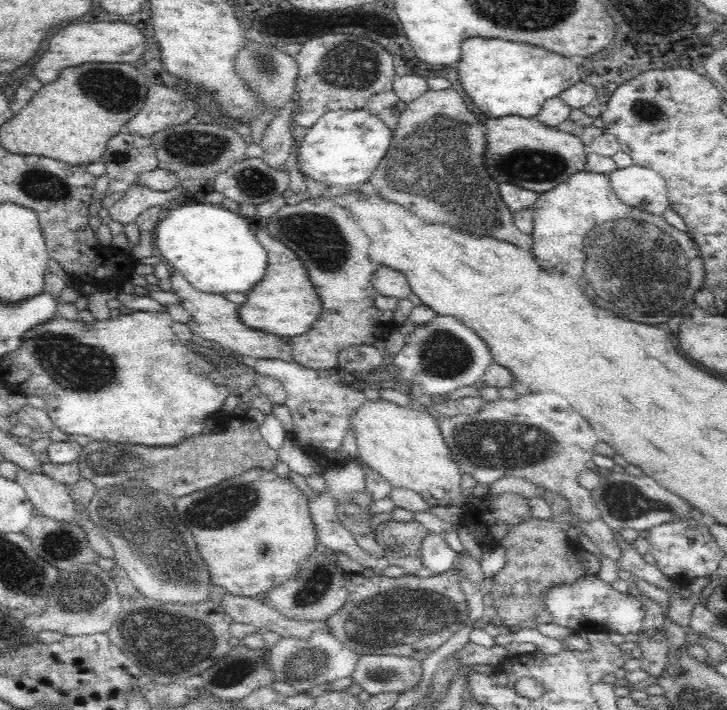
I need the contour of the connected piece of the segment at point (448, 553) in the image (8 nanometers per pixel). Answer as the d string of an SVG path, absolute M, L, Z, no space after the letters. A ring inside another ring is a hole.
M427 531L420 546L422 560L429 574L442 574L454 568L457 553L450 548L443 535Z

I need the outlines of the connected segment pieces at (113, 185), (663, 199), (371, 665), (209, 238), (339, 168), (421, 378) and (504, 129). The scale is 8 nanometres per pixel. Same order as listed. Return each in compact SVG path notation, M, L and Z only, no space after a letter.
M124 129L108 138L106 148L98 161L104 164L105 173L110 178L106 190L109 194L124 193L136 183L139 174L158 166L151 139L128 133Z
M631 165L613 170L608 177L623 204L655 216L662 215L669 208L664 178L655 170Z
M362 654L358 657L353 682L368 694L405 693L414 690L423 676L422 662L393 654Z
M184 199L163 213L154 228L153 244L158 248L161 256L198 290L212 294L224 294L224 292L245 294L252 286L256 286L256 282L264 278L266 262L268 262L267 253L255 238L253 227L246 217L224 206L220 208L220 205Z
M364 109L330 111L307 130L300 144L297 164L306 176L318 182L350 187L364 184L386 154L392 136L392 131L378 115Z
M436 316L432 322L414 328L405 344L389 358L390 366L398 366L400 379L414 382L421 394L442 395L460 386L472 386L481 380L484 370L492 364L492 355L484 343L468 326L452 316Z
M510 115L488 118L483 123L486 124L486 150L482 161L484 169L496 182L510 182L540 194L565 182L572 174L585 170L587 147L580 137L546 126L537 116Z

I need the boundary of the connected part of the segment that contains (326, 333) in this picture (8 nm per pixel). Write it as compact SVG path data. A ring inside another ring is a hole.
M315 197L294 206L284 206L262 223L264 228L268 228L267 234L282 241L302 260L322 300L322 310L312 329L299 336L286 338L292 347L293 360L302 366L333 369L338 364L341 350L352 345L373 345L396 327L390 312L384 311L383 314L376 308L377 292L371 284L376 266L369 260L368 236L355 221L343 206Z

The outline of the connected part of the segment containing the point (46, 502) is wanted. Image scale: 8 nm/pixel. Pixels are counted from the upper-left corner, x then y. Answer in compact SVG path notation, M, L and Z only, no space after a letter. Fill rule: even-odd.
M21 467L13 480L23 486L38 513L62 522L76 520L76 506L69 494L69 486L44 474L30 473Z

